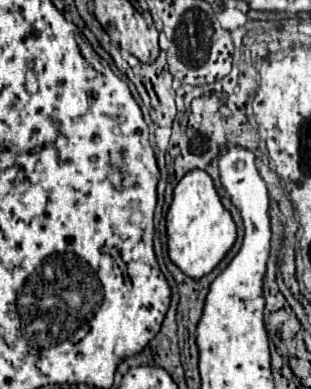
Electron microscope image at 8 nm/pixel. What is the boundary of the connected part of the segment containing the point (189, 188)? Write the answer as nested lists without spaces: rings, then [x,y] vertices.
[[[192,170],[188,172],[178,186],[174,188],[174,200],[168,212],[168,256],[170,260],[192,280],[200,280],[206,274],[210,274],[228,254],[232,244],[236,242],[236,224],[230,216],[230,212],[222,206],[220,196],[214,188],[212,178],[204,170]]]

